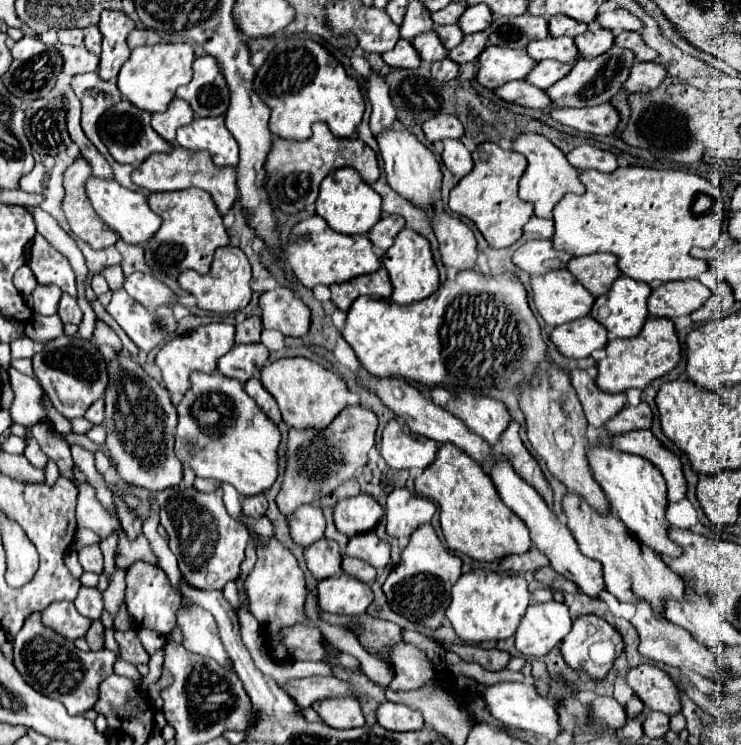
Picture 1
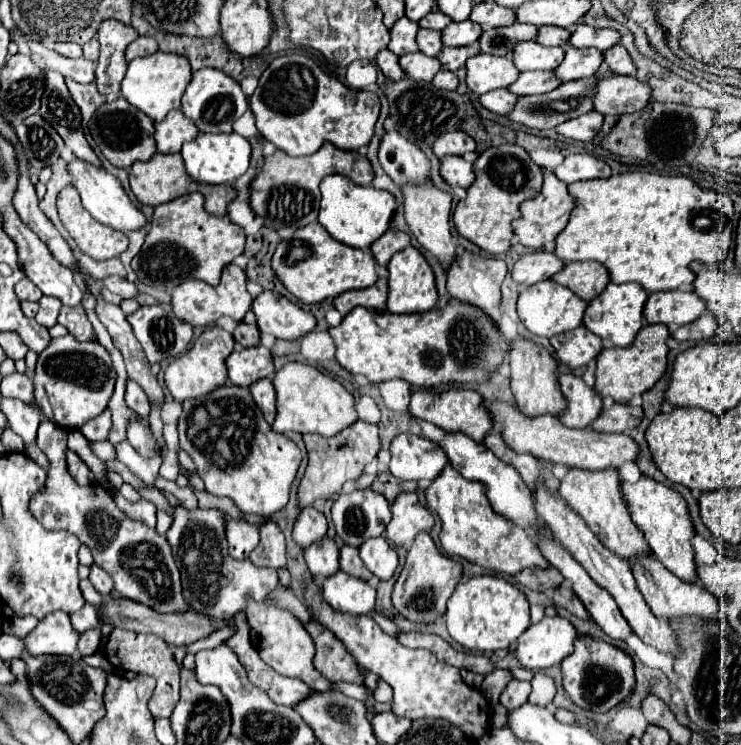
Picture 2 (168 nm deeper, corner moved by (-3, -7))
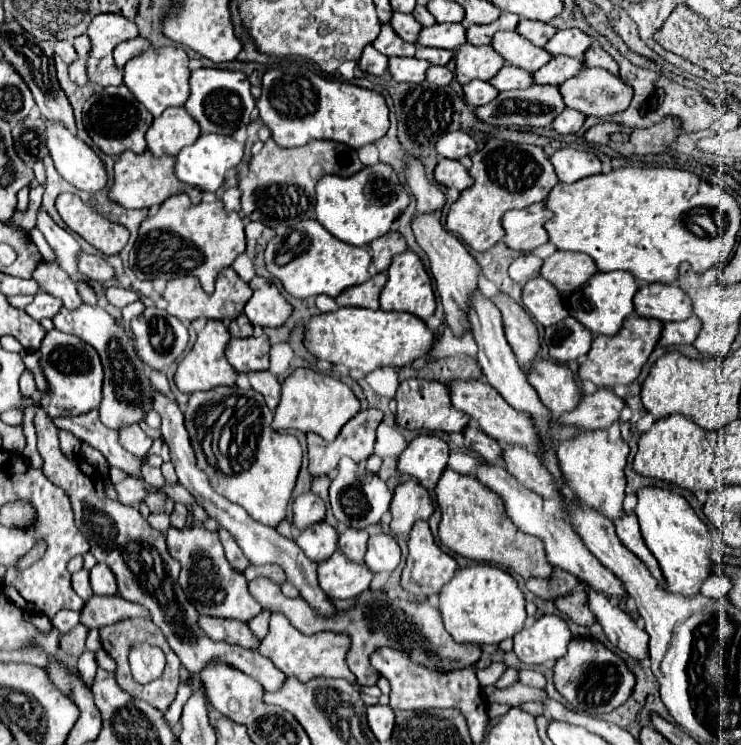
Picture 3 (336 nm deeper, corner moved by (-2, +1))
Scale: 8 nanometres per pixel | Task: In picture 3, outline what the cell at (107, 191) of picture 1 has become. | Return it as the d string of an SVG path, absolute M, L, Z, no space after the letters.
M48 122L46 148L62 178L80 190L96 192L106 186L106 170L96 152L64 124Z

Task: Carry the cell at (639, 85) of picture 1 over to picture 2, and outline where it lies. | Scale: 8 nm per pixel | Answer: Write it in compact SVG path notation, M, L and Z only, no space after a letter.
M617 76L605 78L597 84L597 94L593 98L595 110L609 114L629 114L639 112L651 100L651 86L635 80L635 76Z

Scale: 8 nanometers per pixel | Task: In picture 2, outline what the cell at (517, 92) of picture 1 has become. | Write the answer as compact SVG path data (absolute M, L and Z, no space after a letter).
M497 88L497 90L491 90L491 92L483 94L483 96L479 96L479 102L487 110L491 110L495 114L507 114L507 112L511 112L511 108L517 104L517 100L519 100L519 96L515 96L507 88Z

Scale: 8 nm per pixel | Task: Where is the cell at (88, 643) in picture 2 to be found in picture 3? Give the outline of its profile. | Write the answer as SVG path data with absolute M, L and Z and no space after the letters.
M82 624L74 626L70 632L60 636L60 650L64 650L66 654L72 654L72 656L80 656L86 650L84 648L86 634L88 634L88 630Z

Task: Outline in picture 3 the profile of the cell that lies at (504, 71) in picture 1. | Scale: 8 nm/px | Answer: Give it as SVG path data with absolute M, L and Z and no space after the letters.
M468 42L458 48L454 62L460 84L470 80L490 80L504 66L502 56L498 56L492 46L472 46Z

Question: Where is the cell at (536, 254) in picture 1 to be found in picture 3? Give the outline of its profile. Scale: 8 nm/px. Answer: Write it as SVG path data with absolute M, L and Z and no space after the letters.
M522 254L518 256L512 264L510 264L510 278L524 286L528 280L536 278L540 274L540 266L542 266L542 260L534 254Z

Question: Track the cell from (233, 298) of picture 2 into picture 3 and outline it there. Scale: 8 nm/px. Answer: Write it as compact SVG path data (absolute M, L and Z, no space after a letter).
M226 268L220 272L218 280L216 280L216 290L214 294L206 294L200 286L200 282L194 276L182 276L182 278L174 278L166 284L166 290L162 294L162 298L166 300L166 312L170 312L172 316L176 316L182 322L192 322L198 318L218 318L218 320L234 320L236 316L242 314L246 302L252 296L252 288L240 280L240 276L232 270Z

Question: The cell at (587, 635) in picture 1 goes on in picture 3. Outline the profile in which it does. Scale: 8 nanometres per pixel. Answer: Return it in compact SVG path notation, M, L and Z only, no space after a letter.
M576 638L568 644L568 652L556 660L554 666L554 686L568 700L574 712L600 716L622 706L634 688L634 674L626 668L624 660L608 650L600 642L588 638Z

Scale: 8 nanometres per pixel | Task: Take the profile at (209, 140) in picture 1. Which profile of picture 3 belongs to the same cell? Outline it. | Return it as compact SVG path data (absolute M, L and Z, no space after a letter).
M204 134L200 136L194 144L182 148L176 156L176 164L174 164L174 174L180 182L198 188L200 192L208 194L208 192L216 192L222 182L224 176L230 168L238 166L240 160L244 156L244 144L236 142L232 136L218 136L218 134Z

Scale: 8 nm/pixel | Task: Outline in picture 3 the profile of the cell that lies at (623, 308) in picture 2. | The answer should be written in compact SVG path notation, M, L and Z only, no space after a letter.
M596 272L586 284L566 296L566 306L570 316L586 326L592 334L614 336L622 328L622 322L634 312L632 298L636 290L638 286L630 272Z

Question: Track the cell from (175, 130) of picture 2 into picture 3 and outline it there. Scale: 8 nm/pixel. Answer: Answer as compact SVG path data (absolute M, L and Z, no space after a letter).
M166 108L148 128L146 142L154 156L176 156L180 148L194 144L198 136L200 126L184 108Z

